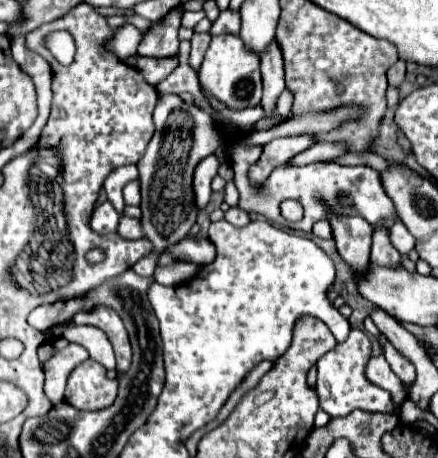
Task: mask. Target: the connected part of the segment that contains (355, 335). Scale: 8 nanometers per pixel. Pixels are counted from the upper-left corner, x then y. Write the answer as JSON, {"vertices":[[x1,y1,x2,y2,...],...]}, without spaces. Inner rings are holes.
{"vertices":[[352,329,346,341,338,343,332,351,328,351,316,365,318,365,318,381,316,391,320,397,320,407,330,417,346,417,354,409,370,411,370,413,394,413,394,401,392,395,372,383,364,377,364,367,370,359,370,339,364,331]]}

